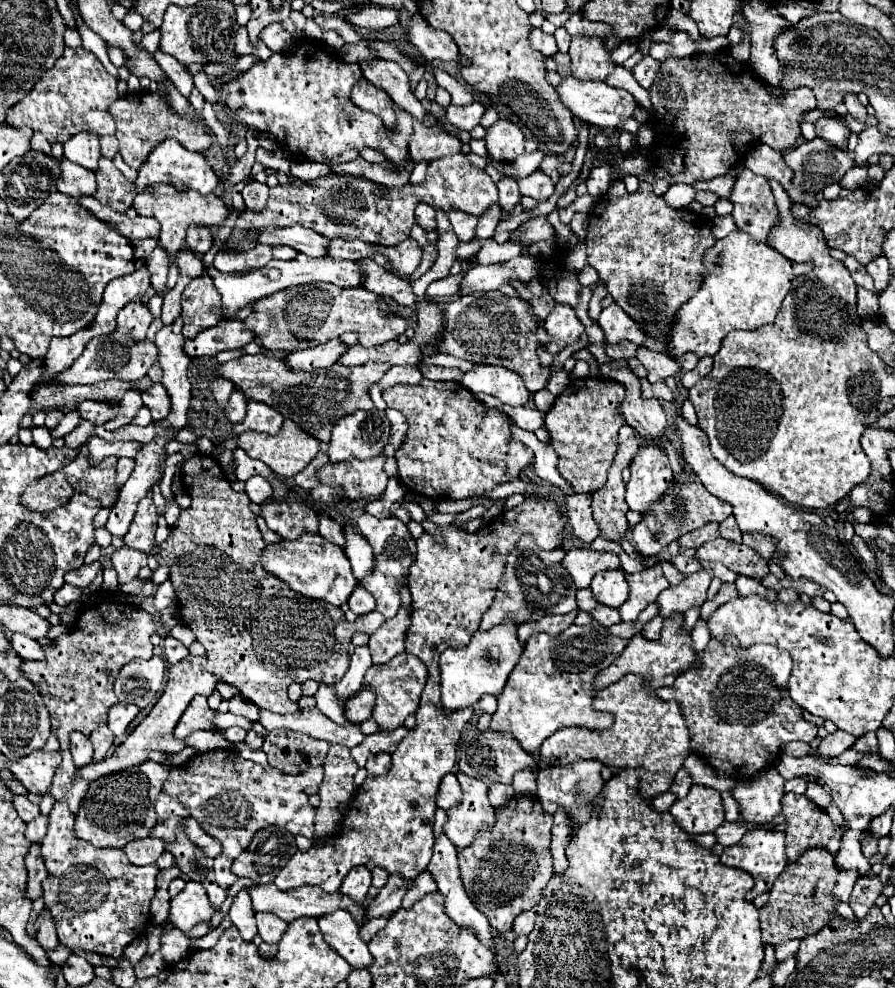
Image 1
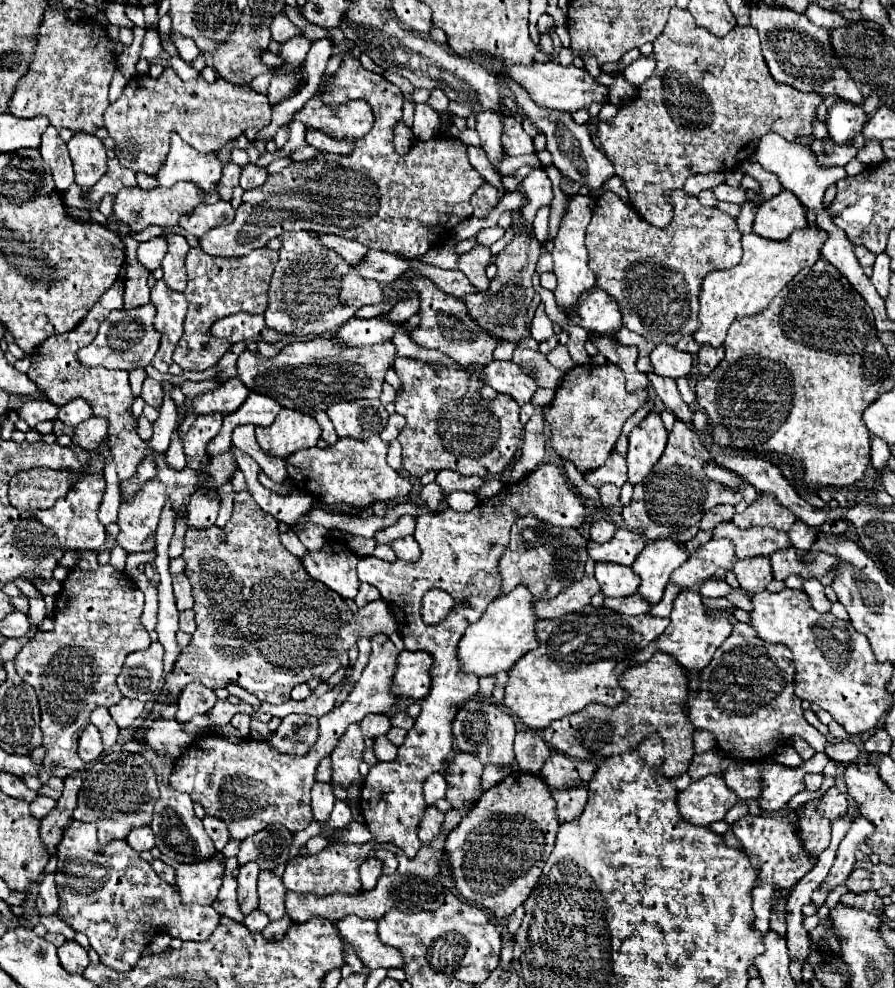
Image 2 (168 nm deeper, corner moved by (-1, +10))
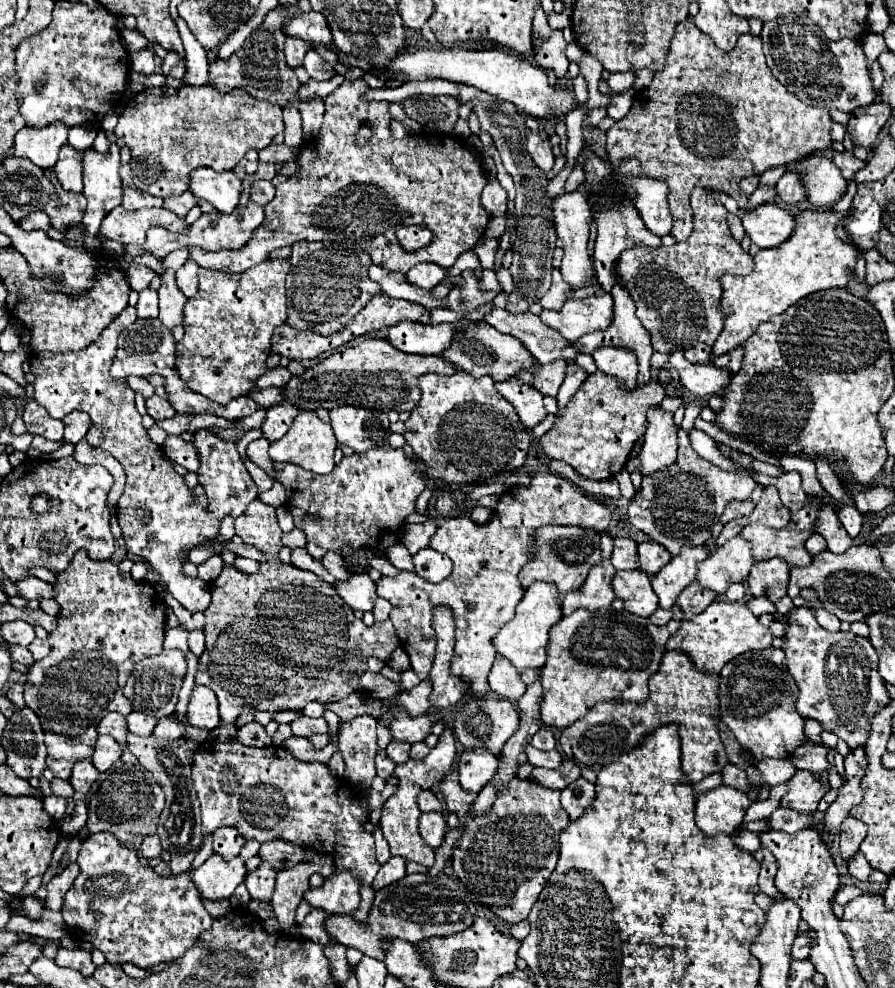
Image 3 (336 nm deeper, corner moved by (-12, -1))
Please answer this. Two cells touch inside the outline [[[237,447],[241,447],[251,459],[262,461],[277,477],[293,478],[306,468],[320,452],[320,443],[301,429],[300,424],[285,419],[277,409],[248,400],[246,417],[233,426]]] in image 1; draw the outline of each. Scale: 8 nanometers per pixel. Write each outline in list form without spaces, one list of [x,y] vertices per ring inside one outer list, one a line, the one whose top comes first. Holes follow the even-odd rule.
[[[248,400],[246,417],[241,423],[234,424],[233,434],[237,437],[243,431],[251,430],[276,435],[284,421],[284,416],[277,409],[261,401]]]
[[[285,419],[280,432],[270,435],[258,431],[243,431],[237,435],[237,447],[241,447],[251,459],[262,461],[277,477],[293,478],[306,468],[320,452],[320,443],[301,429],[300,424]]]

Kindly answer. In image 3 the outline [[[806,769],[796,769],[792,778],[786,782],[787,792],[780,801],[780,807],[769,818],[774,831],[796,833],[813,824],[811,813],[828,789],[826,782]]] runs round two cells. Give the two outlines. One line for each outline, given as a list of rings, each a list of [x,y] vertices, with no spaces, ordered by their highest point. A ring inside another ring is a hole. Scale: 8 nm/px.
[[[796,769],[792,778],[786,782],[787,792],[780,801],[780,807],[795,810],[799,814],[815,812],[828,789],[826,782],[806,769]]]
[[[778,807],[769,818],[769,824],[774,831],[787,833],[796,833],[813,824],[812,817],[809,814],[799,814],[795,810]]]

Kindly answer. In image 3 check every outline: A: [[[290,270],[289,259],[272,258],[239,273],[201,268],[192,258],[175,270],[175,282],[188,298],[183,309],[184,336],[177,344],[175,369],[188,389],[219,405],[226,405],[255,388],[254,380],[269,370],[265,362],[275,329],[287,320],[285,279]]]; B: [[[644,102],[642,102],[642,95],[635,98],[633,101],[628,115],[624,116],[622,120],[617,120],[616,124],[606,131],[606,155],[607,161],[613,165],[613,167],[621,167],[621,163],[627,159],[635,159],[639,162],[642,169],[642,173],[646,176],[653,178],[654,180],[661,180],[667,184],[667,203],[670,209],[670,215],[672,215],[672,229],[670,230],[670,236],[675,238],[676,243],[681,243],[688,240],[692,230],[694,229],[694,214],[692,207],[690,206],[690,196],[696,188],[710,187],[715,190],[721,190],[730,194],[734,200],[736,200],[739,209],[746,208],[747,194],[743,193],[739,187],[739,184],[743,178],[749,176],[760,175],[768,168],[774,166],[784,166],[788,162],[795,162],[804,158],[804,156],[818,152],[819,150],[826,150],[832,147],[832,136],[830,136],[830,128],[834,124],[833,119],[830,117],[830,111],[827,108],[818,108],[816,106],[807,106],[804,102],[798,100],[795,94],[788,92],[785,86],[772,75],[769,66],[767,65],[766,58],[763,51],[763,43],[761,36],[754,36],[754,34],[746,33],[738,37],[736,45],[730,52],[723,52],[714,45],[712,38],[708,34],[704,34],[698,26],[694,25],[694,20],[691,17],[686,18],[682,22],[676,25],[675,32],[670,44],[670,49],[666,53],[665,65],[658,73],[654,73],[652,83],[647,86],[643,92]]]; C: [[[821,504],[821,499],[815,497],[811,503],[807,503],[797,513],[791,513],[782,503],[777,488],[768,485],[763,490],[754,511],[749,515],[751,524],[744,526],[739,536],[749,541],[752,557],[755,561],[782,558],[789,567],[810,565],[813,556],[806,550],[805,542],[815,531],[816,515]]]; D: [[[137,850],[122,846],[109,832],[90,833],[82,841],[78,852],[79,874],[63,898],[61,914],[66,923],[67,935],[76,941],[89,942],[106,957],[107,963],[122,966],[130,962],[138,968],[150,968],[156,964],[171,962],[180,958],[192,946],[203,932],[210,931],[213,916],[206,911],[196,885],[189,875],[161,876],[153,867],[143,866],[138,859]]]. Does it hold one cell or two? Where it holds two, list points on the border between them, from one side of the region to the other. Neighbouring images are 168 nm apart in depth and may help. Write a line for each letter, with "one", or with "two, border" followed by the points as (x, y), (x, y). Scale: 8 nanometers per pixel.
A: two, border (200, 267), (196, 273), (198, 280), (197, 290), (188, 298)
B: one
C: two, border (791, 513), (786, 525), (779, 529), (768, 527), (754, 520), (751, 521)
D: one

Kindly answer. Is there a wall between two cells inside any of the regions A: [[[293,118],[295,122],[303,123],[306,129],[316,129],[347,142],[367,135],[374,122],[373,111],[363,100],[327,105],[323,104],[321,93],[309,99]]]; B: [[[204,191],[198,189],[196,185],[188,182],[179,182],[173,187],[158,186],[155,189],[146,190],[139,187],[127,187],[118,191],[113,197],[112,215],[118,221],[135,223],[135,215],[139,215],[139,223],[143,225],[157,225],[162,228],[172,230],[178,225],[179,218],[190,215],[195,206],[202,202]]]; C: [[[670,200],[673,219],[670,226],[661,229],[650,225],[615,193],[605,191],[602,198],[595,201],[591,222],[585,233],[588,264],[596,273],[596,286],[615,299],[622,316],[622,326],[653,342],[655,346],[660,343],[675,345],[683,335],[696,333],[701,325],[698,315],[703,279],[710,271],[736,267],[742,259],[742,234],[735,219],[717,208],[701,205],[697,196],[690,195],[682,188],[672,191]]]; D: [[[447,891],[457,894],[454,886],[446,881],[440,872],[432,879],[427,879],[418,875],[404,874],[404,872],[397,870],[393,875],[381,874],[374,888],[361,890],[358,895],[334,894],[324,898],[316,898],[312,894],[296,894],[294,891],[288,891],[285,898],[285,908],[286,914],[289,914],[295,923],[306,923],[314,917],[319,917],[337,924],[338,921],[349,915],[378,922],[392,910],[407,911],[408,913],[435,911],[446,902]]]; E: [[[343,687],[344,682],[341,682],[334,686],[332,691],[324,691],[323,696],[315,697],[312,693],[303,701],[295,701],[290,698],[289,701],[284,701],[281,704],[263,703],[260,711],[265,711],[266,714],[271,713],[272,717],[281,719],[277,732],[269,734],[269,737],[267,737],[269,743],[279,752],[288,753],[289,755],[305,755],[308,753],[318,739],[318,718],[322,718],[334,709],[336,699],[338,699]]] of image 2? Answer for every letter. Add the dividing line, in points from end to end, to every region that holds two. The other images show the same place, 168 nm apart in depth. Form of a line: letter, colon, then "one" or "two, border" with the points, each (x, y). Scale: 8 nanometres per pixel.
A: one
B: one
C: one
D: one
E: two, border (317, 718), (310, 714), (291, 713), (281, 720)

